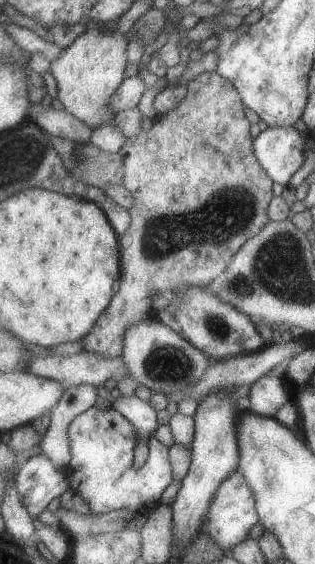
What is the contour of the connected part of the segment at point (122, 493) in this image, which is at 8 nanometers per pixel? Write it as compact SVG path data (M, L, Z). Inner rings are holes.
M94 406L70 424L69 438L71 490L89 505L93 515L123 509L148 515L162 504L164 492L174 482L174 474L168 446L156 440L154 435L149 441L149 458L138 463L137 433L132 422L112 406L108 410Z

